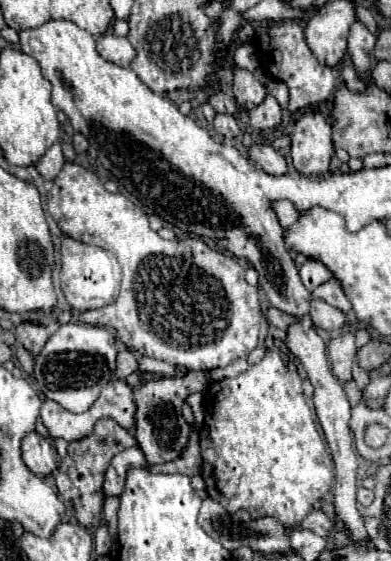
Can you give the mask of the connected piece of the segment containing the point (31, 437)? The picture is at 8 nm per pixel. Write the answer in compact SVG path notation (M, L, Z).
M37 432L27 434L23 438L21 450L23 450L23 462L27 464L27 468L33 474L45 478L57 470L55 450L53 450L51 442L47 438L43 438L41 434L37 434Z

